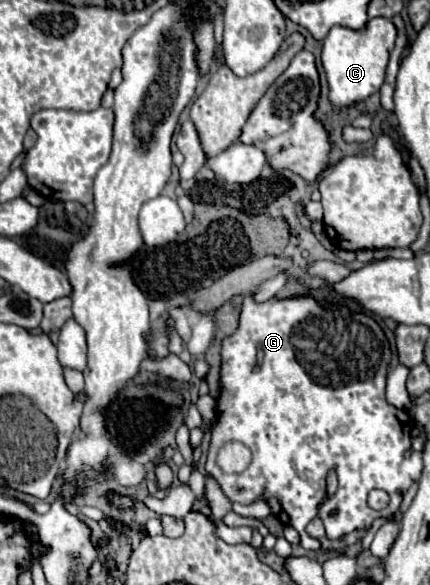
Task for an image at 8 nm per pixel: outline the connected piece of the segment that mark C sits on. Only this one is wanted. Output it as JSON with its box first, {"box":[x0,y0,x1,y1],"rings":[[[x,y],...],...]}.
{"box":[321,18,397,108],"rings":[[[373,18],[367,22],[367,26],[361,32],[333,26],[327,38],[323,40],[323,52],[321,52],[321,64],[327,74],[327,86],[329,86],[329,102],[337,108],[353,106],[357,102],[367,100],[371,94],[379,92],[381,84],[385,82],[385,70],[389,62],[389,54],[395,46],[397,30],[391,20],[385,18]]]}

